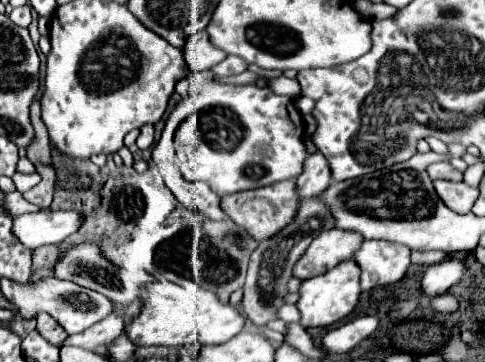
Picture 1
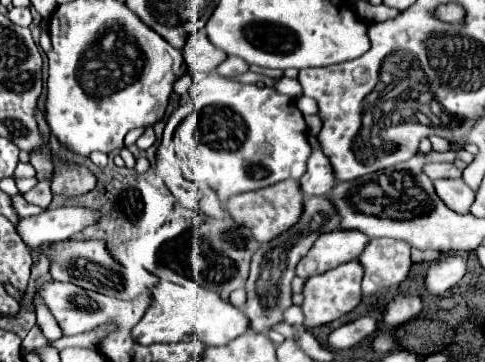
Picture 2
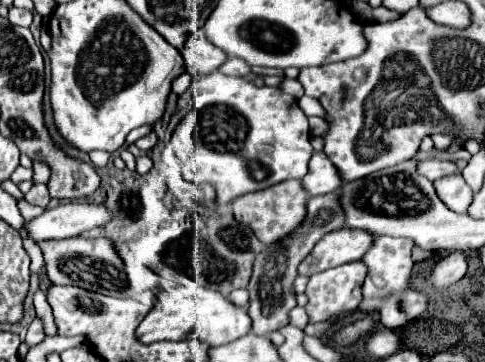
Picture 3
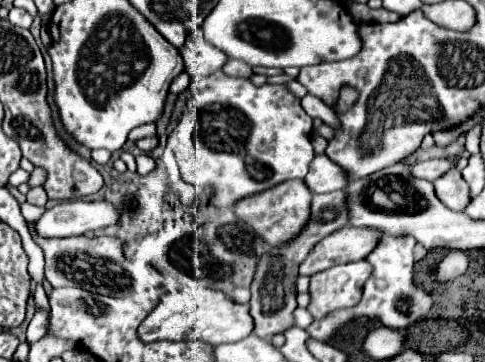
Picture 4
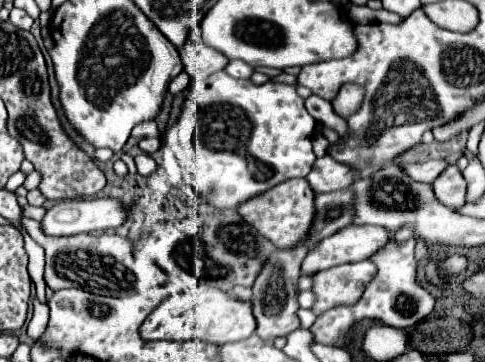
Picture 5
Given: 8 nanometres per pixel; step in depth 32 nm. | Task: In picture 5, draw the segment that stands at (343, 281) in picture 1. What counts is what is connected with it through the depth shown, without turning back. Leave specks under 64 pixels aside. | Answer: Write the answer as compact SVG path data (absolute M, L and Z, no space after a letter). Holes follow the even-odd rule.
M372 260L342 264L314 274L312 290L316 294L316 306L312 310L320 316L338 304L356 304L372 276L376 276L376 264Z

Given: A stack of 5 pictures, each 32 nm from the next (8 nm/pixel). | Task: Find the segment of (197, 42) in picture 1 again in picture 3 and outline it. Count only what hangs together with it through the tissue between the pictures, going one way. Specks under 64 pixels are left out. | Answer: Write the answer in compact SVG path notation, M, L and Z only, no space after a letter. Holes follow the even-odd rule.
M196 28L192 36L188 36L182 56L184 56L186 70L190 72L190 76L210 74L226 62L226 54L220 48L216 48L214 44L210 44L204 36L204 30L200 28Z

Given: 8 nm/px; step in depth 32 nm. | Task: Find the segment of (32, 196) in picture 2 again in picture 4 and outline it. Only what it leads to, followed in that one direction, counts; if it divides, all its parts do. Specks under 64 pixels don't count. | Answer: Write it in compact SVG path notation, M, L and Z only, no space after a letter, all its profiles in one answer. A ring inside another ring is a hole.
M42 186L32 188L32 190L26 194L26 198L28 198L28 202L30 202L30 204L34 204L34 206L44 206L44 204L46 204L46 200L48 200L48 196L46 196L46 192L44 192L44 188L42 188Z

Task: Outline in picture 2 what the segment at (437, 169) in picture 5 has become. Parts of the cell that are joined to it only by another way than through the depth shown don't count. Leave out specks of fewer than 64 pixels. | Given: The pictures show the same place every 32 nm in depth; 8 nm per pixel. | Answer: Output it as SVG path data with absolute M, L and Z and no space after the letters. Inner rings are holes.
M428 162L424 164L424 174L430 180L438 180L438 178L460 178L462 172L450 164L450 162Z

